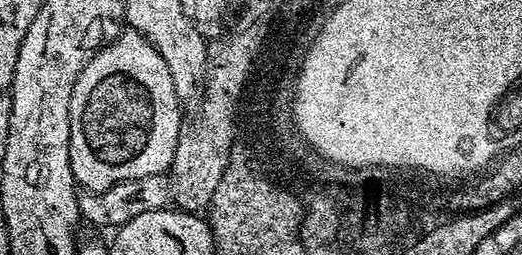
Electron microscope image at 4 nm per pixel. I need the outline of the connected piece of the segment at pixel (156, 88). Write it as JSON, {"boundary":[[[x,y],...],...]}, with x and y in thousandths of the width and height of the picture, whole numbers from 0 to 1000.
{"boundary":[[[253,110],[238,114],[197,192],[186,200],[148,298],[136,420],[136,671],[146,718],[167,753],[205,753],[232,706],[270,690],[320,682],[341,596],[347,388],[335,357],[324,251],[276,133]]]}

